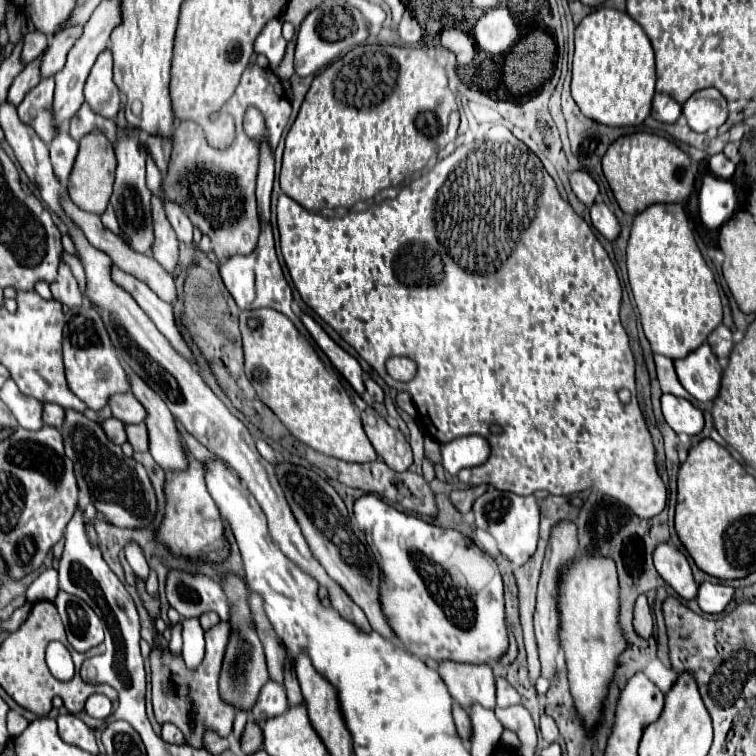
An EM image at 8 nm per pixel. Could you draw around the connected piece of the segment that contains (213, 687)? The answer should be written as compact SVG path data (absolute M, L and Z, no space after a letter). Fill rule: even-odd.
M219 622L217 626L207 630L205 642L207 642L207 648L205 648L203 662L197 668L187 668L181 654L171 654L171 650L167 648L167 640L163 638L163 634L159 634L155 630L155 642L153 642L153 650L149 656L151 686L153 686L151 700L153 700L155 718L159 724L173 722L185 734L185 742L193 748L203 746L203 736L209 730L219 734L221 738L227 738L231 734L231 726L233 726L233 718L235 718L235 712L231 710L231 706L227 706L219 698L219 690L217 690L223 650L227 646L227 622ZM167 672L173 676L173 688L167 688ZM181 674L187 674L187 676L181 678Z

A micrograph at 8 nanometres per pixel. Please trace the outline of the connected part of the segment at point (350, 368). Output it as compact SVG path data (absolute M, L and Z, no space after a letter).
M303 312L303 314L301 314L301 320L303 320L305 328L309 330L311 338L317 342L317 346L329 356L331 364L347 378L347 382L352 385L352 388L359 395L362 395L365 392L365 386L362 378L363 370L359 362L351 356L351 354L347 354L339 344L335 344L335 342L329 338L329 334L327 334L309 314Z

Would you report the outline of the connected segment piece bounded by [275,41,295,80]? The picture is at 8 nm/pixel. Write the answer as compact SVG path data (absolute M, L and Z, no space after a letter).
M290 41L287 45L286 53L284 59L282 60L282 63L278 66L278 68L275 68L275 74L277 74L277 76L281 80L289 80L295 72L294 50L295 44L292 41Z

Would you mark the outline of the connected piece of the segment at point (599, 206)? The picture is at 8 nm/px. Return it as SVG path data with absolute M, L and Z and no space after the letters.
M595 200L591 206L591 224L607 238L607 240L615 240L619 234L619 222L615 218L615 214L601 202Z

